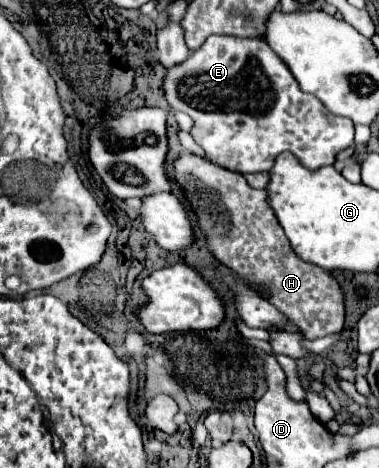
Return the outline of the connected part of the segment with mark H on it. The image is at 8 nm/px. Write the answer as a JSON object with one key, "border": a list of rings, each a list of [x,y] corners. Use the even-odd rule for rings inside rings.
{"border":[[[186,153],[176,161],[172,179],[184,189],[190,205],[196,209],[198,227],[206,235],[208,249],[214,257],[248,283],[266,287],[270,303],[300,327],[302,333],[270,329],[270,345],[276,353],[294,359],[308,357],[310,353],[302,347],[302,339],[318,339],[342,331],[344,299],[338,281],[322,267],[302,261],[292,251],[284,229],[278,225],[278,219],[266,201],[264,189],[252,189],[242,175],[222,169],[192,153]]]}

